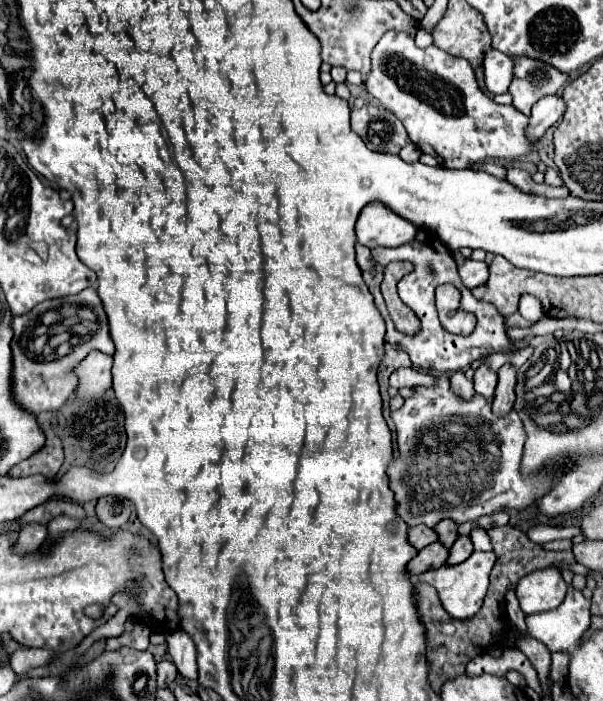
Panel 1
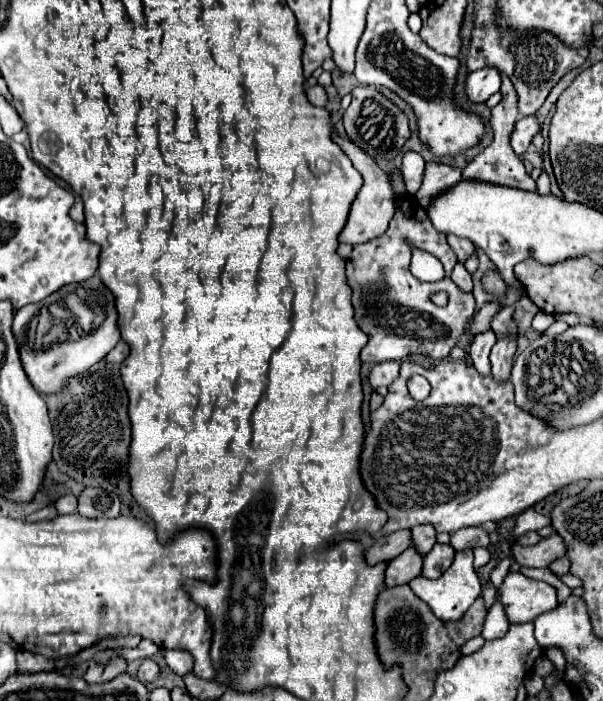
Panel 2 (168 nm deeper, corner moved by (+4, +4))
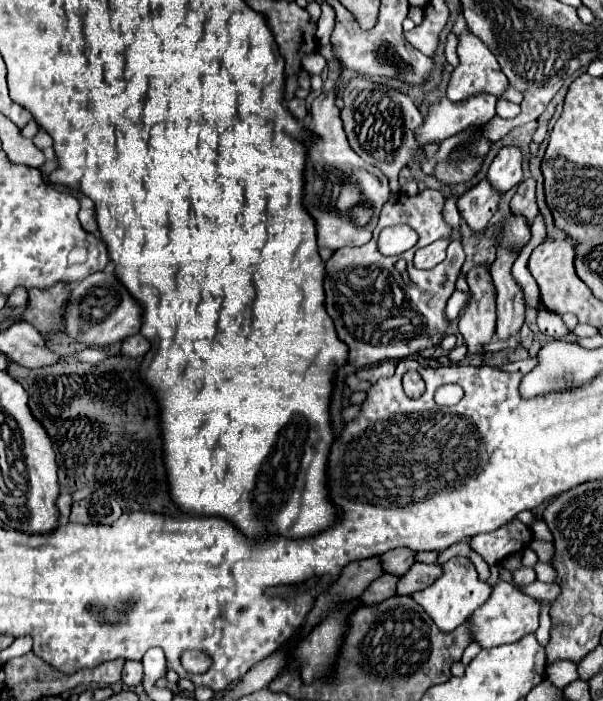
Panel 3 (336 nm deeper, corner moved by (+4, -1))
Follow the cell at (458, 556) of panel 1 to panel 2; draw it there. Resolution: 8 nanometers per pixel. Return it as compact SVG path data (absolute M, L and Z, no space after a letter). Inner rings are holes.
M435 544L431 552L423 556L421 576L427 576L431 580L439 578L453 564L453 556L455 556L455 550L449 544Z

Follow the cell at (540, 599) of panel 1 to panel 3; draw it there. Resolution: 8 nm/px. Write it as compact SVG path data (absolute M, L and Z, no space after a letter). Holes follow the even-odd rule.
M499 581L493 587L493 593L487 599L487 603L483 603L471 615L471 623L475 625L473 639L481 647L497 647L497 645L505 645L505 643L515 643L523 635L535 633L535 629L539 627L539 611L541 611L541 605L543 605L543 601L537 601L533 597L527 597L515 583Z

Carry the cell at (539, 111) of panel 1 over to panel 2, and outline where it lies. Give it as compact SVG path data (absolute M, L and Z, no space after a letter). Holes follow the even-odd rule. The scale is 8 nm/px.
M525 116L525 118L517 120L517 124L515 124L513 132L511 132L511 148L513 148L513 152L517 156L521 156L529 148L533 136L539 130L541 130L541 126L539 126L537 118L533 118L533 116Z

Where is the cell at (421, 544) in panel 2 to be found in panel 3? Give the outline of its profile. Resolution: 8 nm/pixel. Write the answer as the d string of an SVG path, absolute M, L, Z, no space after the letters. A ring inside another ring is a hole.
M393 549L393 551L387 551L387 553L381 555L383 569L387 573L403 575L415 563L415 555L417 553L411 553L411 549Z

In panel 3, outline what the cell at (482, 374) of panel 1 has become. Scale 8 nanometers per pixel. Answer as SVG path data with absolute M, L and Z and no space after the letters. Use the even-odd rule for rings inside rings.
M487 265L473 267L467 273L467 283L471 299L459 319L459 331L465 337L467 351L473 355L483 355L485 345L491 343L495 335L495 291Z

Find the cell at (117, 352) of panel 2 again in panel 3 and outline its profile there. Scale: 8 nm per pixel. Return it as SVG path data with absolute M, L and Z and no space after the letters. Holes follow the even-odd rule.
M139 333L121 343L121 355L125 357L141 357L147 351L149 351L149 341Z

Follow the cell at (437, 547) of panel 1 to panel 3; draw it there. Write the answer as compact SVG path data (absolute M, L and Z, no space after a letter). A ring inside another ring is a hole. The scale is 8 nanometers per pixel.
M383 573L379 579L375 579L375 581L365 589L365 593L361 595L361 601L363 601L365 605L375 605L375 603L381 603L381 601L385 601L387 597L395 595L395 585L399 583L397 579L399 579L399 577L395 577L395 575L391 575L391 573Z

